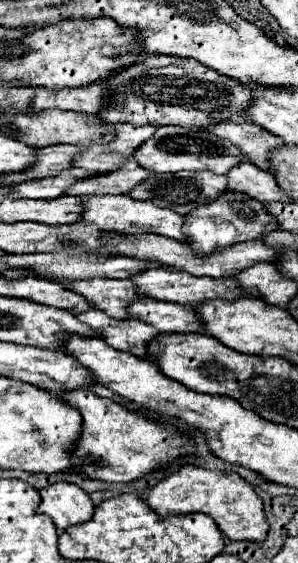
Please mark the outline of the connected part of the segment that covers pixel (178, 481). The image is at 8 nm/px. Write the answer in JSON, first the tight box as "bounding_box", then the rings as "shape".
{"bounding_box":[146,466,268,542],"shape":[[[182,466],[176,474],[160,480],[146,500],[148,506],[162,518],[174,514],[204,512],[214,518],[216,526],[228,540],[248,540],[262,542],[268,534],[268,520],[264,506],[254,488],[230,470],[204,470],[196,466]]]}

